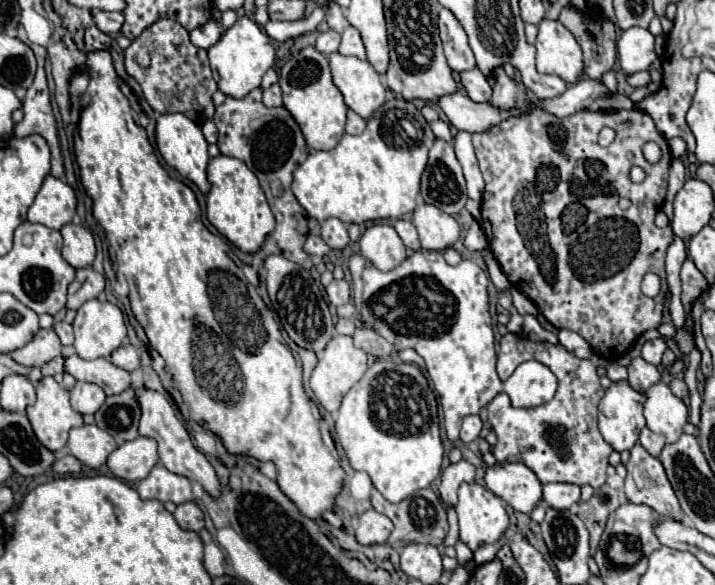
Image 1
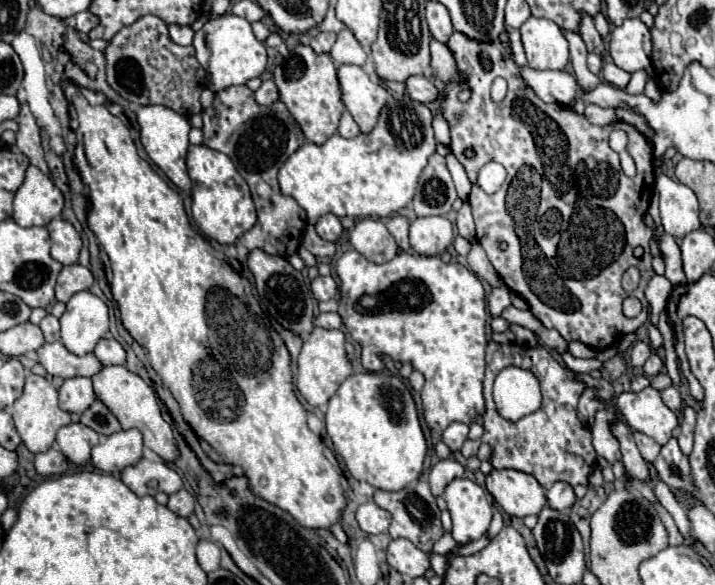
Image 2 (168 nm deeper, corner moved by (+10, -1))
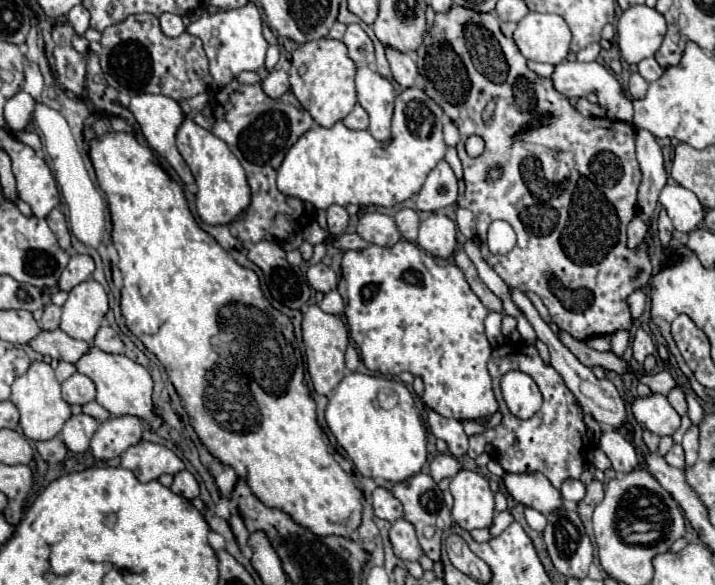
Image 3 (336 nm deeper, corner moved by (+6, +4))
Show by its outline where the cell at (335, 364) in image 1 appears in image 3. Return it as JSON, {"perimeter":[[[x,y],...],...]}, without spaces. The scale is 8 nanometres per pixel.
{"perimeter":[[[309,305],[307,311],[303,313],[301,321],[303,329],[303,343],[305,343],[305,353],[307,353],[307,365],[309,365],[309,375],[313,381],[313,387],[321,395],[329,395],[345,377],[345,349],[349,345],[349,333],[343,321],[337,315],[323,313],[317,305]]]}

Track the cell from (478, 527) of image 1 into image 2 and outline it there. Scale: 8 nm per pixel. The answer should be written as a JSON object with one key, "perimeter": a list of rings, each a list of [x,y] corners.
{"perimeter":[[[457,478],[447,484],[443,498],[453,520],[451,536],[457,544],[479,540],[487,532],[493,516],[493,504],[479,484],[469,478]]]}

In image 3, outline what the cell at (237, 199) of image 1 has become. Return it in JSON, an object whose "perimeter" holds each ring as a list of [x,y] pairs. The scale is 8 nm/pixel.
{"perimeter":[[[185,117],[185,121],[179,125],[177,133],[177,149],[185,163],[189,165],[195,183],[199,187],[197,191],[197,213],[199,217],[209,225],[229,225],[237,215],[241,215],[249,207],[249,185],[245,179],[245,171],[237,157],[229,151],[229,147],[215,137],[211,131],[199,127],[191,117]]]}

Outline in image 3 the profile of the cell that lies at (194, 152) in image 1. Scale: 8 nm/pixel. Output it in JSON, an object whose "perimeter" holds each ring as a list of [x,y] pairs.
{"perimeter":[[[143,93],[143,95],[135,95],[135,97],[129,101],[129,111],[131,111],[133,117],[137,119],[141,131],[143,131],[143,137],[147,139],[149,147],[153,147],[161,157],[165,157],[165,159],[171,163],[171,167],[177,171],[177,175],[181,177],[181,181],[183,181],[185,185],[195,183],[195,181],[193,181],[193,175],[191,175],[191,171],[189,171],[189,167],[187,167],[187,163],[183,161],[183,157],[179,155],[177,145],[175,145],[175,133],[177,133],[179,125],[181,125],[183,119],[185,119],[185,115],[183,115],[179,103],[173,101],[171,97],[165,97],[165,95]]]}

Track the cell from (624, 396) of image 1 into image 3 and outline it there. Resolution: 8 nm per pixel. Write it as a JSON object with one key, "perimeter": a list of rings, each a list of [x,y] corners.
{"perimeter":[[[619,431],[603,433],[599,439],[599,447],[605,451],[605,455],[611,461],[611,467],[617,473],[631,473],[639,465],[633,443],[629,443]]]}

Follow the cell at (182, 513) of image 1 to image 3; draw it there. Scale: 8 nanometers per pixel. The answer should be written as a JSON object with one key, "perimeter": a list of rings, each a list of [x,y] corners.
{"perimeter":[[[183,469],[183,471],[175,473],[175,481],[171,485],[171,491],[177,495],[183,495],[185,499],[195,499],[199,495],[199,483],[187,469]]]}

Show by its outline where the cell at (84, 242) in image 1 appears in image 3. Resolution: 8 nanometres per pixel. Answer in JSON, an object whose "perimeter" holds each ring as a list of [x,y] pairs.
{"perimeter":[[[53,209],[45,221],[49,223],[49,229],[53,231],[53,235],[57,237],[61,249],[69,249],[71,247],[71,233],[67,229],[67,221],[65,221],[65,215],[61,209]]]}

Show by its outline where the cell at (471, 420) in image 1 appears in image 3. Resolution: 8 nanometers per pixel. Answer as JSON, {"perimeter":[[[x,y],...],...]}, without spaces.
{"perimeter":[[[429,411],[429,427],[431,427],[431,433],[439,439],[443,439],[447,445],[449,445],[449,453],[453,457],[463,457],[467,453],[467,435],[463,431],[463,425],[461,421],[457,419],[447,419],[447,417],[441,417],[439,413],[435,411]]]}

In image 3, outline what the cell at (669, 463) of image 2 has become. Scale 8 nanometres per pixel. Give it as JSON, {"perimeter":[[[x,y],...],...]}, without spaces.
{"perimeter":[[[673,445],[667,455],[665,455],[665,461],[673,467],[683,467],[685,465],[685,457],[683,457],[683,447],[681,445]]]}

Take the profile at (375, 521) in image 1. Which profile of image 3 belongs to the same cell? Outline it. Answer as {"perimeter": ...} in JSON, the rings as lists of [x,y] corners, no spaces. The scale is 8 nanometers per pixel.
{"perimeter":[[[377,487],[373,491],[373,509],[377,517],[387,519],[387,521],[395,521],[403,517],[401,501],[397,501],[397,497],[393,497],[393,493],[385,487]]]}

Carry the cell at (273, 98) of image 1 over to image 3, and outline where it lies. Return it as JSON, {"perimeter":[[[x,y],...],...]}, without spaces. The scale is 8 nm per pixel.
{"perimeter":[[[275,69],[267,75],[267,79],[261,83],[261,87],[271,99],[279,99],[283,93],[289,91],[289,77],[285,71]]]}

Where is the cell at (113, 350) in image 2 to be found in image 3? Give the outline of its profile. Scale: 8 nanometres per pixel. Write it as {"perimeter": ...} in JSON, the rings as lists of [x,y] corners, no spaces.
{"perimeter":[[[103,325],[97,335],[95,335],[95,347],[107,351],[107,353],[123,353],[123,341],[121,337],[109,327],[109,325]]]}

